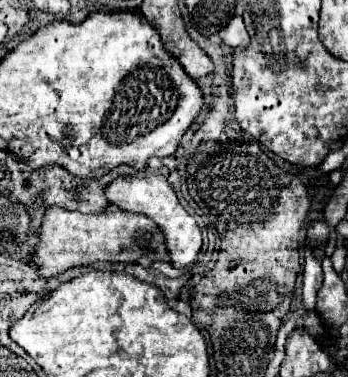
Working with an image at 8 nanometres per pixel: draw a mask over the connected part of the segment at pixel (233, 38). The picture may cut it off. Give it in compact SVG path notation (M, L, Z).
M235 16L221 32L219 32L221 40L231 46L231 48L247 48L249 46L249 34L245 30L245 24L243 24L243 18L241 16Z

